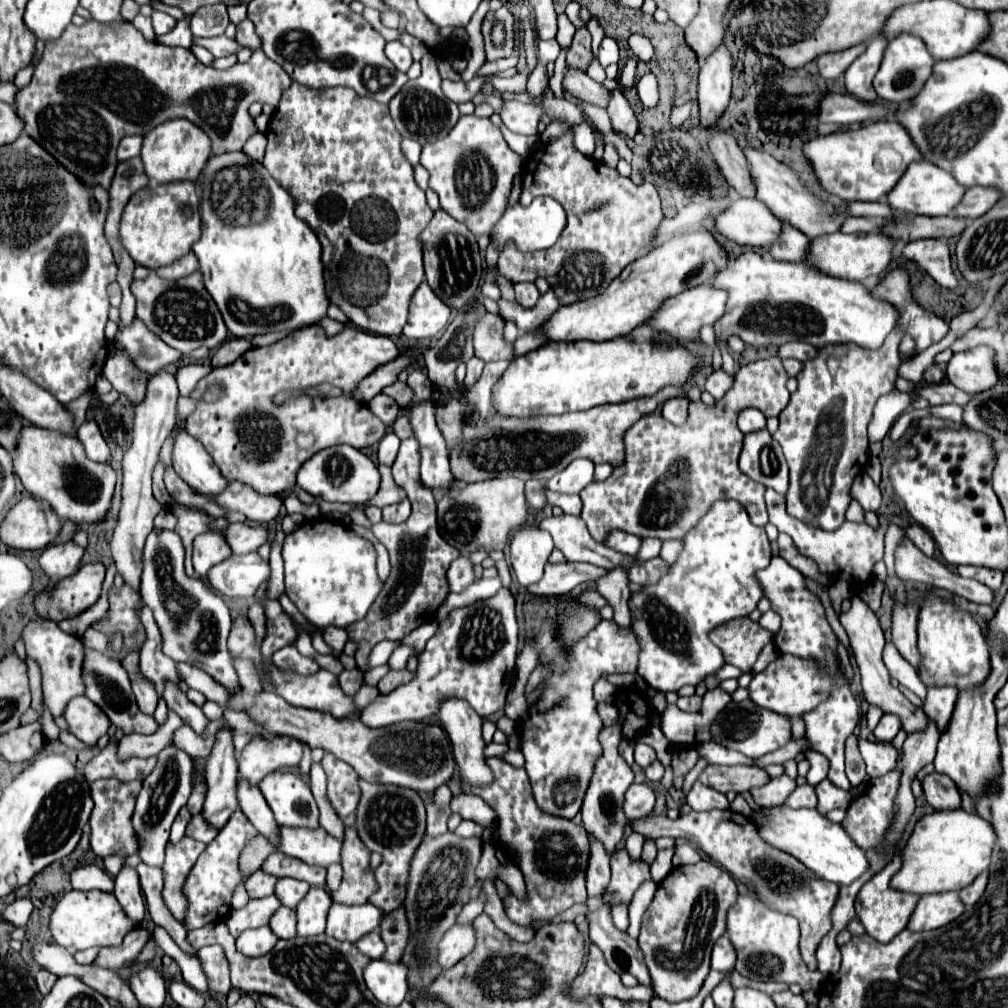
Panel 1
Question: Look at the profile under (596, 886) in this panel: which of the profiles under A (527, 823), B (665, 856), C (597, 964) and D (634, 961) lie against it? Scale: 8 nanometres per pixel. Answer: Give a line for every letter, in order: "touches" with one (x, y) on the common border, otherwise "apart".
A: touches (587, 866)
B: apart
C: apart
D: touches (594, 897)

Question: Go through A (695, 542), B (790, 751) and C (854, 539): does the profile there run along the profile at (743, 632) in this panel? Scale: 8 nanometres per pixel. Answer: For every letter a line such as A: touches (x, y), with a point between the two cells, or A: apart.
A: touches (716, 628)
B: apart
C: apart

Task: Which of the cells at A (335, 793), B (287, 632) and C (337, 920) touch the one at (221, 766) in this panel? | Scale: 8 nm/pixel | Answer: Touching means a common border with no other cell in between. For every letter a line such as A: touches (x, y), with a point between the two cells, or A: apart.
A: apart
B: apart
C: apart

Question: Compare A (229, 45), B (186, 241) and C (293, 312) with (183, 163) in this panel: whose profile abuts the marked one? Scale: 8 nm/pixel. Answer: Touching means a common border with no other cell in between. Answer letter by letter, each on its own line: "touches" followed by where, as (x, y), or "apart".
A: apart
B: touches (173, 181)
C: touches (203, 167)

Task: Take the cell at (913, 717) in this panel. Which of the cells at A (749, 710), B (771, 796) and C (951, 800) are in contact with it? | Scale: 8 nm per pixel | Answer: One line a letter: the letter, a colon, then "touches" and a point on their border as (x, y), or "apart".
A: apart
B: apart
C: apart

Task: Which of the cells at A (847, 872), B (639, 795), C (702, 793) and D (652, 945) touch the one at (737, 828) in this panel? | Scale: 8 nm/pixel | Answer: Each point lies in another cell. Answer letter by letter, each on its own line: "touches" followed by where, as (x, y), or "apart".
A: touches (791, 855)
B: touches (640, 817)
C: touches (710, 810)
D: touches (728, 872)

